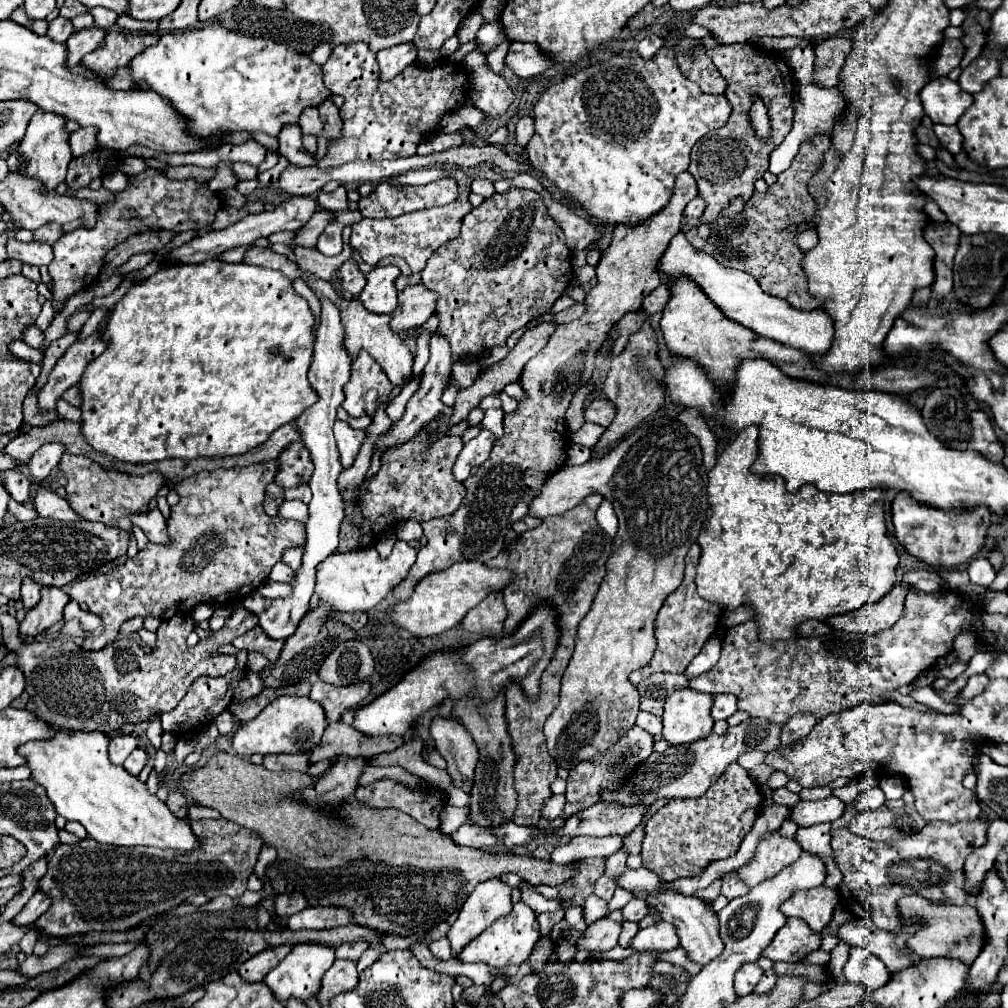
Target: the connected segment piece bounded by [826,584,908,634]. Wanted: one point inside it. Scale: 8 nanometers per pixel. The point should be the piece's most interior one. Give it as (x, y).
(872, 618)

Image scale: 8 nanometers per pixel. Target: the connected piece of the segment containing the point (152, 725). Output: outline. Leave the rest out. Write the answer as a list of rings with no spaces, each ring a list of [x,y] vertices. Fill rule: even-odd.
[[[154,716],[149,721],[149,726],[147,728],[146,735],[156,749],[160,748],[161,746],[161,735],[163,733],[161,731],[163,730],[161,728],[160,717]]]

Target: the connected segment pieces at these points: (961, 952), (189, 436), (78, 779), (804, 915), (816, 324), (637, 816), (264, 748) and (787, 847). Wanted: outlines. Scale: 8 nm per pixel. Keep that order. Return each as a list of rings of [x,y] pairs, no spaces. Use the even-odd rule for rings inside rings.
[[[904,896],[900,900],[902,908],[902,920],[906,920],[912,914],[922,914],[926,926],[910,938],[910,950],[916,952],[920,958],[940,958],[948,956],[954,960],[964,960],[964,964],[972,964],[976,956],[980,954],[980,944],[984,944],[984,924],[980,924],[980,914],[974,906],[936,906],[930,900],[924,900],[922,896]],[[980,932],[980,934],[970,934]]]
[[[210,260],[204,264],[182,264],[182,266],[166,266],[160,268],[154,276],[144,280],[138,286],[132,286],[130,292],[114,306],[110,322],[104,330],[104,340],[108,340],[108,348],[88,364],[80,384],[82,384],[82,434],[88,444],[96,450],[114,456],[122,462],[158,462],[164,458],[200,458],[200,456],[232,456],[244,454],[250,448],[258,448],[268,440],[268,436],[290,420],[298,418],[306,408],[310,408],[318,396],[308,382],[308,368],[312,362],[314,350],[314,314],[308,302],[296,294],[292,288],[292,280],[286,278],[278,270],[250,266],[250,264],[232,264],[222,260]]]
[[[56,732],[52,740],[34,740],[18,748],[28,760],[32,780],[46,788],[56,812],[80,822],[88,836],[100,844],[154,846],[190,852],[200,848],[186,820],[176,818],[168,806],[150,794],[146,784],[108,760],[108,738],[102,732]]]
[[[816,886],[808,890],[796,890],[782,904],[782,912],[792,918],[802,918],[814,932],[822,932],[832,920],[834,908],[838,904],[838,892],[828,886]]]
[[[678,232],[670,240],[668,248],[664,250],[664,256],[660,256],[658,272],[664,276],[664,282],[668,286],[682,276],[692,278],[692,282],[696,282],[700,286],[700,290],[706,292],[706,296],[722,310],[722,314],[726,318],[754,330],[756,334],[760,334],[764,338],[772,338],[780,344],[792,346],[806,354],[826,354],[832,344],[834,326],[832,326],[830,316],[824,310],[802,312],[802,310],[788,306],[784,300],[766,296],[762,292],[762,288],[758,286],[758,282],[750,274],[740,272],[740,270],[730,270],[730,268],[718,264],[710,254],[694,248],[682,232]]]
[[[598,802],[588,810],[582,810],[576,816],[568,818],[556,836],[564,840],[578,836],[628,836],[638,824],[642,824],[646,814],[648,806],[624,808],[622,804]]]
[[[280,696],[272,700],[254,720],[246,722],[234,734],[234,750],[242,756],[252,754],[308,754],[322,740],[324,730],[328,728],[326,712],[320,704],[310,698],[300,696]]]
[[[770,832],[768,836],[760,838],[754,858],[738,868],[736,874],[748,888],[754,888],[756,884],[776,876],[782,868],[798,860],[800,854],[802,848],[796,840],[784,838],[780,832]]]

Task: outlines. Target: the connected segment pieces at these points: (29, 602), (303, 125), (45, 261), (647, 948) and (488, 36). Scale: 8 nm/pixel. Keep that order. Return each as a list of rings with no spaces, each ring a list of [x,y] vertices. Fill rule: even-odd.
[[[24,578],[22,580],[22,604],[26,610],[34,608],[36,604],[40,602],[40,586],[30,580],[30,578]]]
[[[306,108],[300,115],[299,126],[303,134],[318,135],[323,128],[318,108]]]
[[[16,236],[8,238],[8,258],[20,260],[24,264],[34,264],[34,266],[48,266],[54,258],[52,254],[52,246],[44,244],[44,242],[30,242],[24,244],[20,240],[16,240]]]
[[[660,920],[650,928],[638,930],[638,934],[632,938],[630,948],[636,952],[654,952],[654,950],[674,950],[680,946],[680,940],[676,936],[676,930],[672,924]]]
[[[500,20],[486,22],[476,36],[476,40],[480,44],[480,52],[484,52],[484,54],[488,54],[492,48],[496,48],[504,38],[506,36],[504,36],[504,28],[500,28]]]

